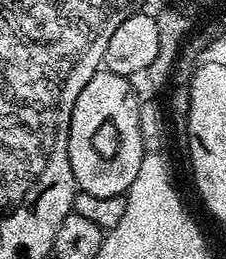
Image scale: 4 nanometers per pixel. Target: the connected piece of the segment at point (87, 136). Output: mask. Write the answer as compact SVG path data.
M99 69L80 89L80 97L76 97L70 122L68 137L68 157L72 165L72 173L78 191L92 193L92 197L116 197L129 191L132 181L136 181L136 173L140 173L140 161L143 157L140 141L140 117L138 108L140 100L134 92L129 78L117 75L105 69Z

